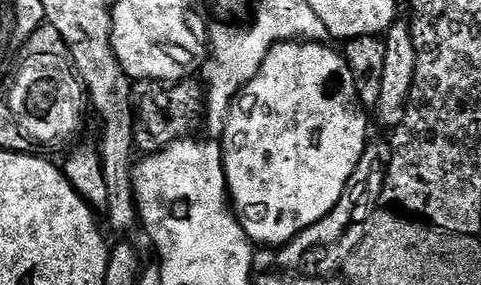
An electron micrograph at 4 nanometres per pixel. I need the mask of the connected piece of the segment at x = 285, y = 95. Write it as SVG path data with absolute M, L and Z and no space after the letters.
M300 40L274 45L258 73L242 87L226 118L220 147L228 199L246 237L255 245L285 246L305 228L324 219L340 202L340 194L344 194L348 178L352 178L352 170L366 149L367 113L358 100L352 70L348 70L345 55L333 52L330 46Z

